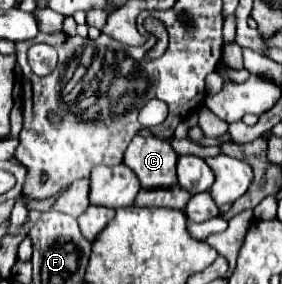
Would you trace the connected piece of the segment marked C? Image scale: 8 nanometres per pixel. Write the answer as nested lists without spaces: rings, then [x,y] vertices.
[[[135,135],[125,151],[123,163],[137,175],[143,189],[161,189],[177,183],[177,153],[169,141]]]

